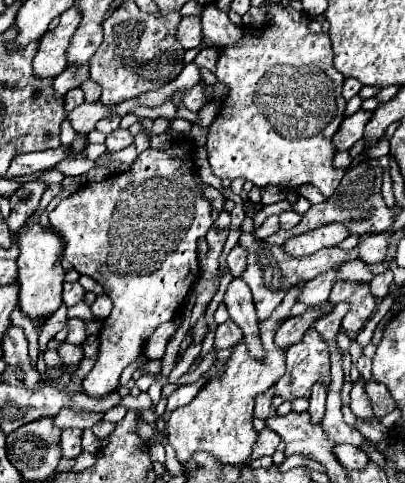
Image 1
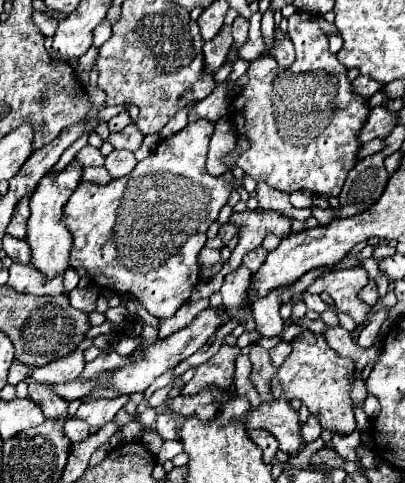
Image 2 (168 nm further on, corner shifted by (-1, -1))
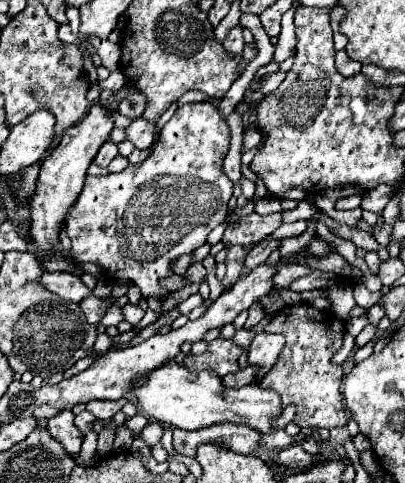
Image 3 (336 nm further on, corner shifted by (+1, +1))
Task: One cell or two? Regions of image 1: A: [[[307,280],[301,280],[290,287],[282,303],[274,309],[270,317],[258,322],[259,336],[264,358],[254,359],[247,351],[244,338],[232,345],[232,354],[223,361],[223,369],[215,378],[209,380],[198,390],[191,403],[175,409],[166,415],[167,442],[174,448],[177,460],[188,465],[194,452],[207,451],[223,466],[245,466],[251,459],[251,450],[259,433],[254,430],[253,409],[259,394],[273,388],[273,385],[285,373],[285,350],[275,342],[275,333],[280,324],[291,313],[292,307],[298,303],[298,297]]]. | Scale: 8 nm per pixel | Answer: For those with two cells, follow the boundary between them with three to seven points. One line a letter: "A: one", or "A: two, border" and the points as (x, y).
A: one

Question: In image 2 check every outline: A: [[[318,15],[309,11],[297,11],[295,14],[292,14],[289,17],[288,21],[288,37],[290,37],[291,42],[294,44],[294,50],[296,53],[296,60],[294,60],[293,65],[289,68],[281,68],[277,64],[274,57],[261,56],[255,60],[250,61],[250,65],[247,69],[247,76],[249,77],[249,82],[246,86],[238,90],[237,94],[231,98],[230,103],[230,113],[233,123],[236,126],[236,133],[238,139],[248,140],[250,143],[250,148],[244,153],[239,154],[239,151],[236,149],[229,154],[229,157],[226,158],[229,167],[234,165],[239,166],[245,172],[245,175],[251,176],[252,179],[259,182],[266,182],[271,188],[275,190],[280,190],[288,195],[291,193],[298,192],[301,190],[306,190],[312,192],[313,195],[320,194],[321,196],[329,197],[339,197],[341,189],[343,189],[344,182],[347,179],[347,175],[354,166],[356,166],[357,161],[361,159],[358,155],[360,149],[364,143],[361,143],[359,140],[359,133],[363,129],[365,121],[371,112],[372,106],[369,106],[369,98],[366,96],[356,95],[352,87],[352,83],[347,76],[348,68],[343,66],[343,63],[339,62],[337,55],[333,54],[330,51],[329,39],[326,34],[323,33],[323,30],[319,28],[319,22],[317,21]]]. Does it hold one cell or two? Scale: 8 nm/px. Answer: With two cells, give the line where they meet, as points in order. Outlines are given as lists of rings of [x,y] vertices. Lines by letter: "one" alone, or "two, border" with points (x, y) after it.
A: one

